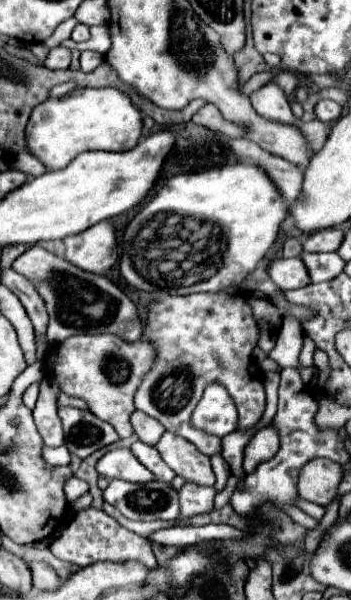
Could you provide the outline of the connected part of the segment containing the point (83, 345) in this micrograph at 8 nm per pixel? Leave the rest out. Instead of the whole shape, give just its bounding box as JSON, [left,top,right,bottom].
[50,335,156,439]

